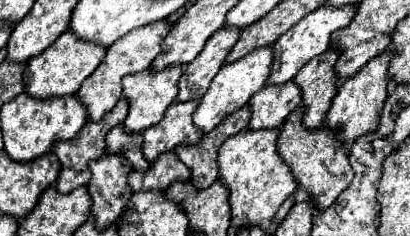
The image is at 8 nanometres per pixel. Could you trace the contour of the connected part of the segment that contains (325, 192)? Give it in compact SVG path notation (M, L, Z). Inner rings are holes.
M295 109L279 129L279 139L277 139L277 153L281 159L289 165L299 189L303 189L315 209L327 209L341 191L347 189L347 185L353 179L353 169L347 159L347 151L343 145L335 139L335 135L329 129L305 129L301 125L301 109Z

